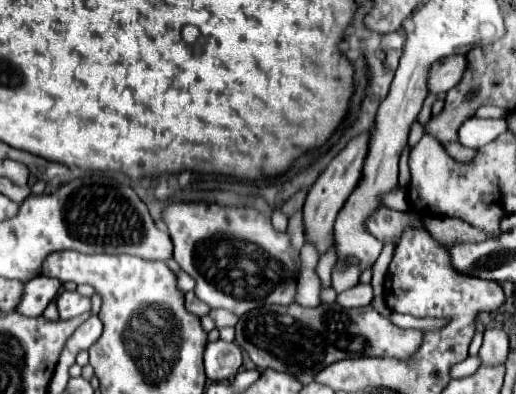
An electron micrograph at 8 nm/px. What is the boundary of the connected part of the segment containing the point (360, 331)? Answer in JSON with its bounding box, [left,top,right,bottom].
[235,303,423,375]

